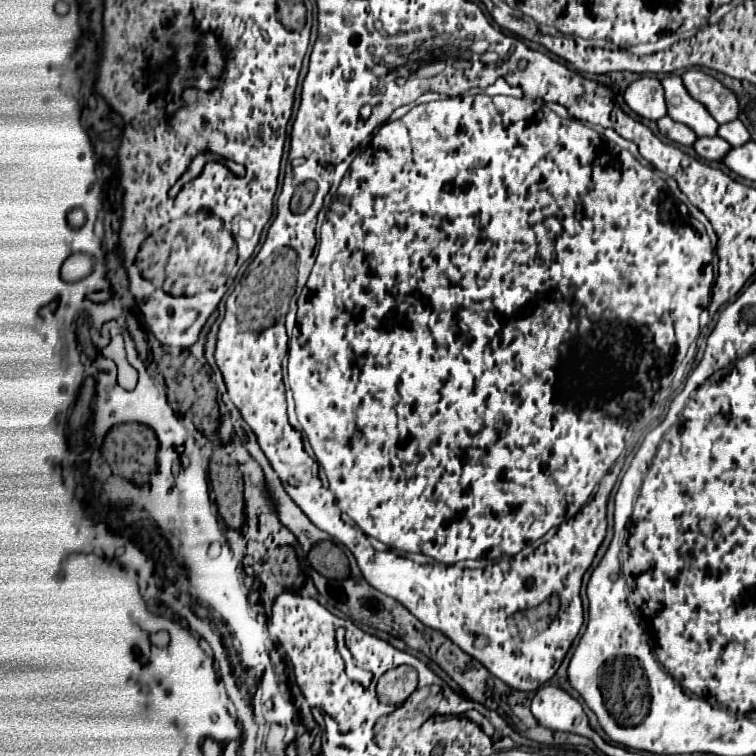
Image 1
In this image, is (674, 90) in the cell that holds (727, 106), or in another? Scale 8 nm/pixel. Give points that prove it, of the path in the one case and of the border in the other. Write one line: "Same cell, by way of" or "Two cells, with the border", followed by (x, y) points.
Two cells, with the border (681, 77), (687, 92), (695, 100), (701, 102), (720, 125)

